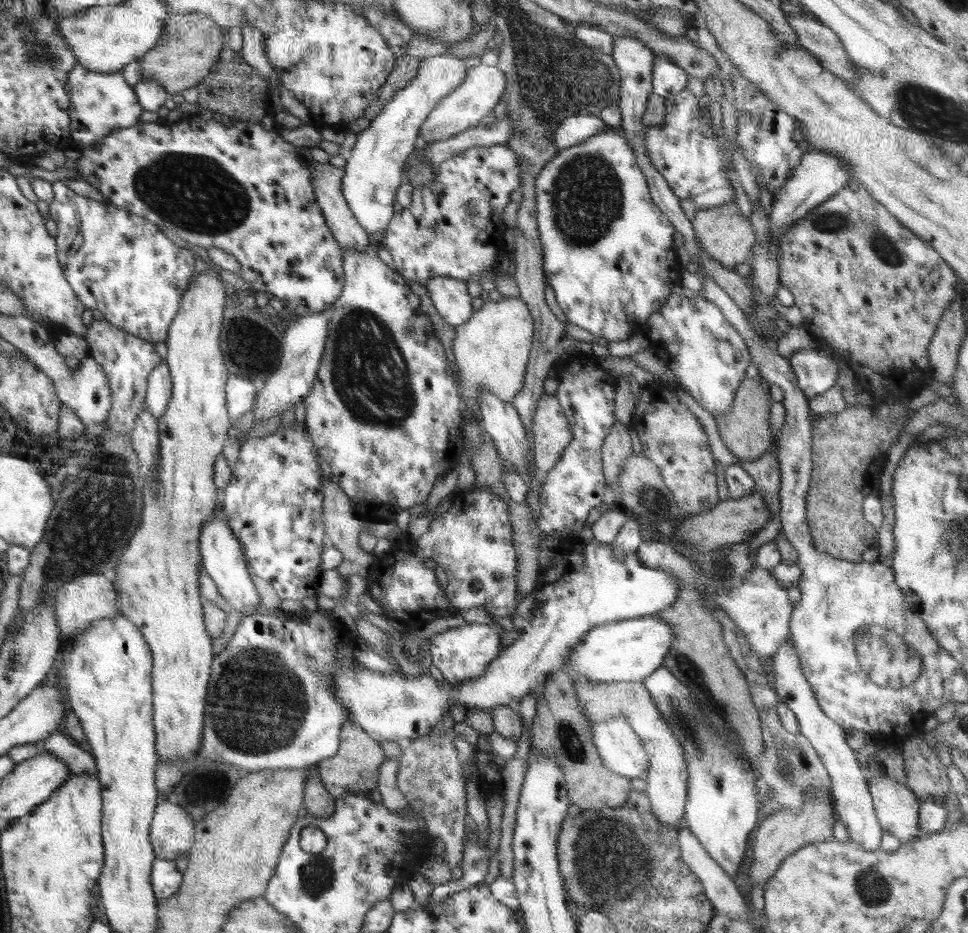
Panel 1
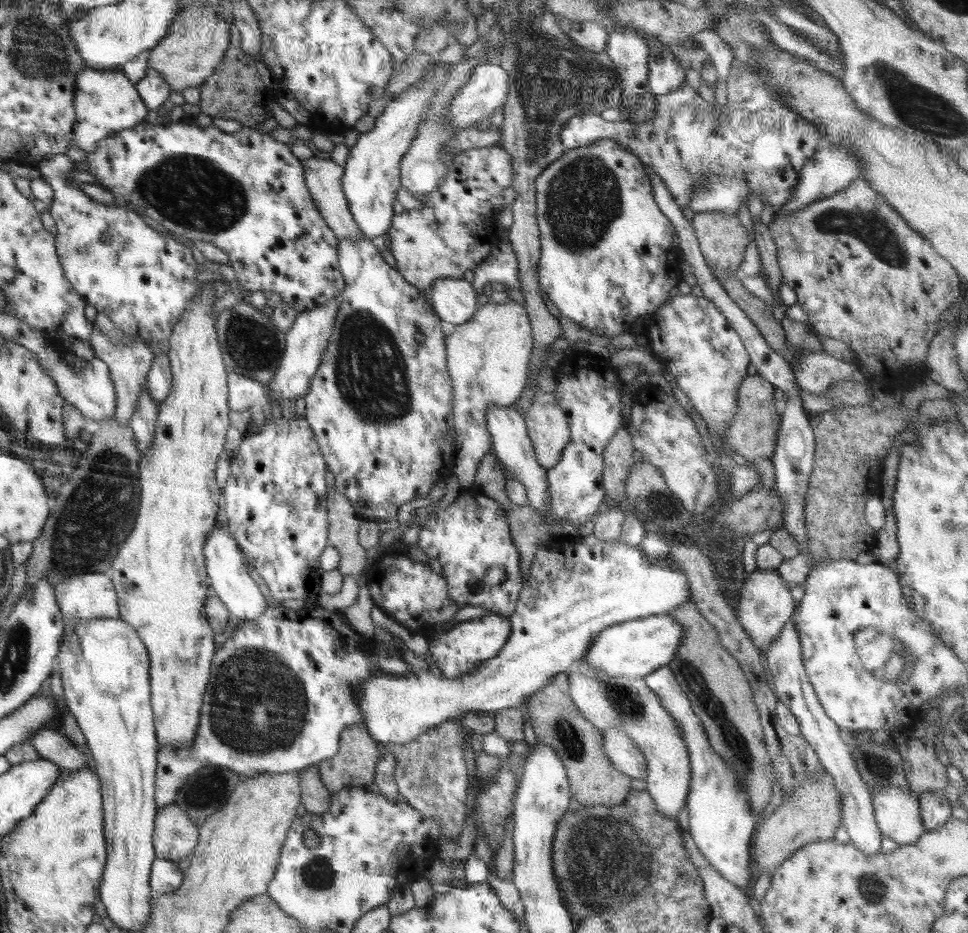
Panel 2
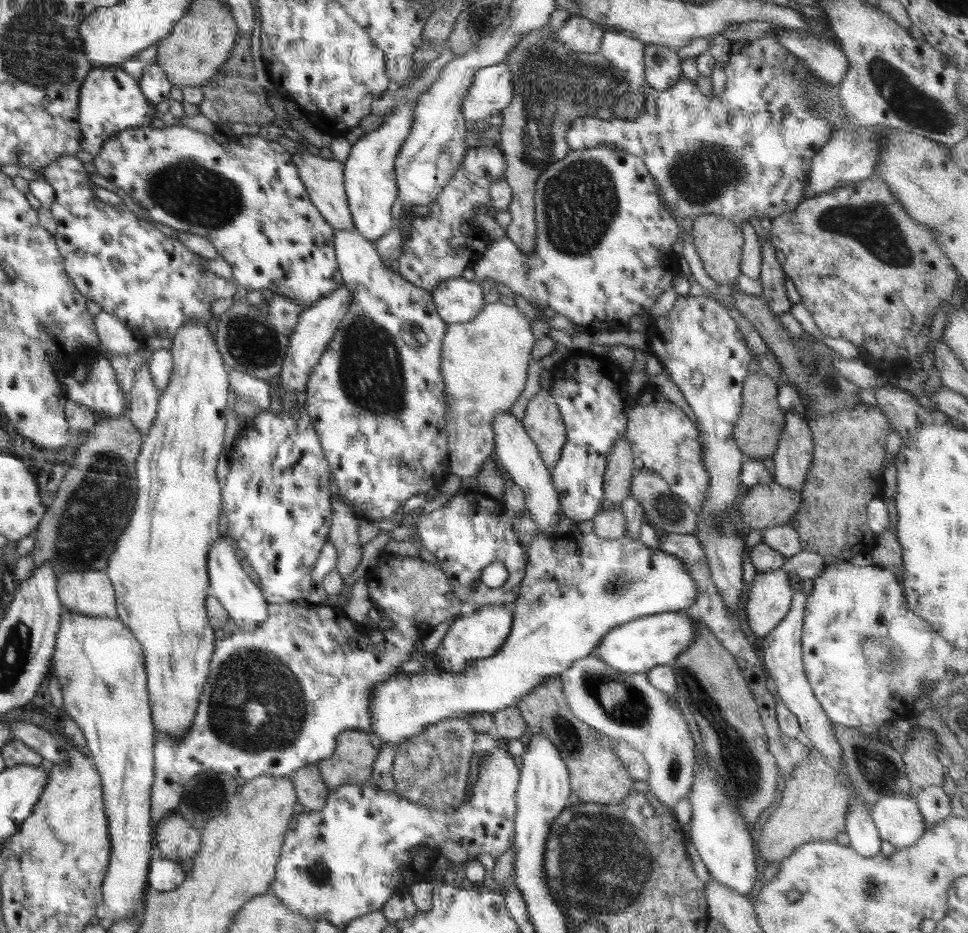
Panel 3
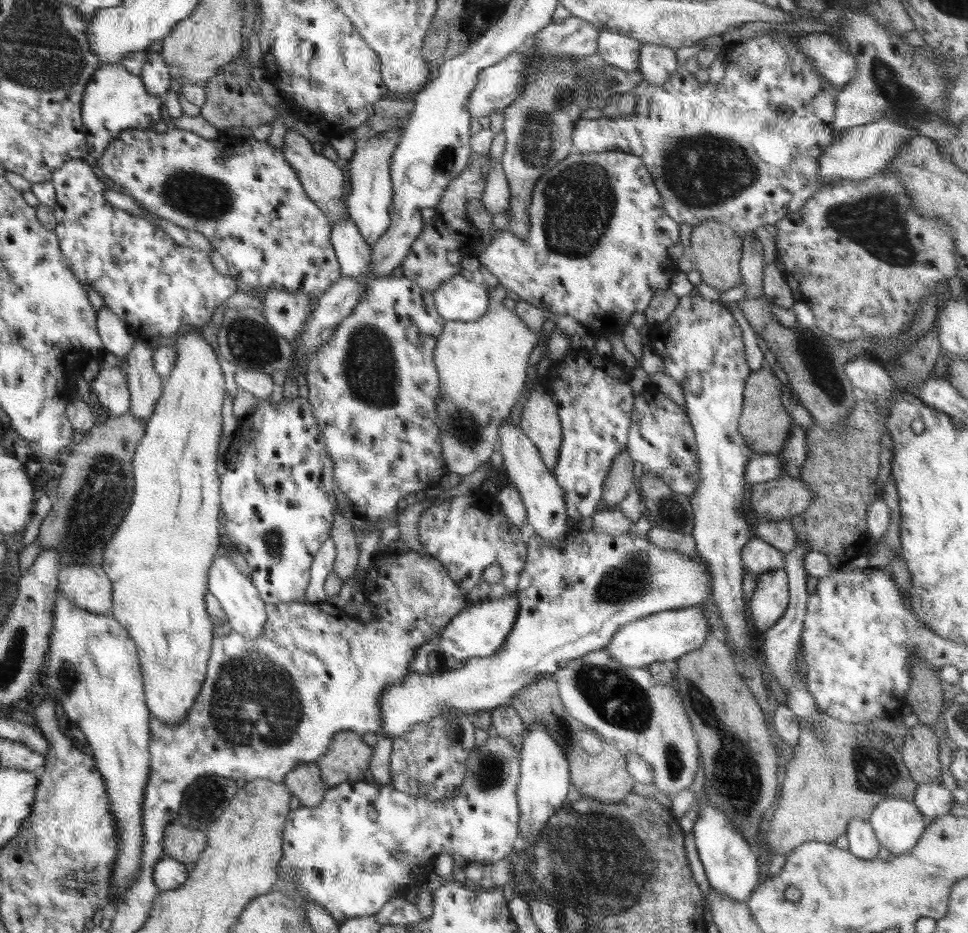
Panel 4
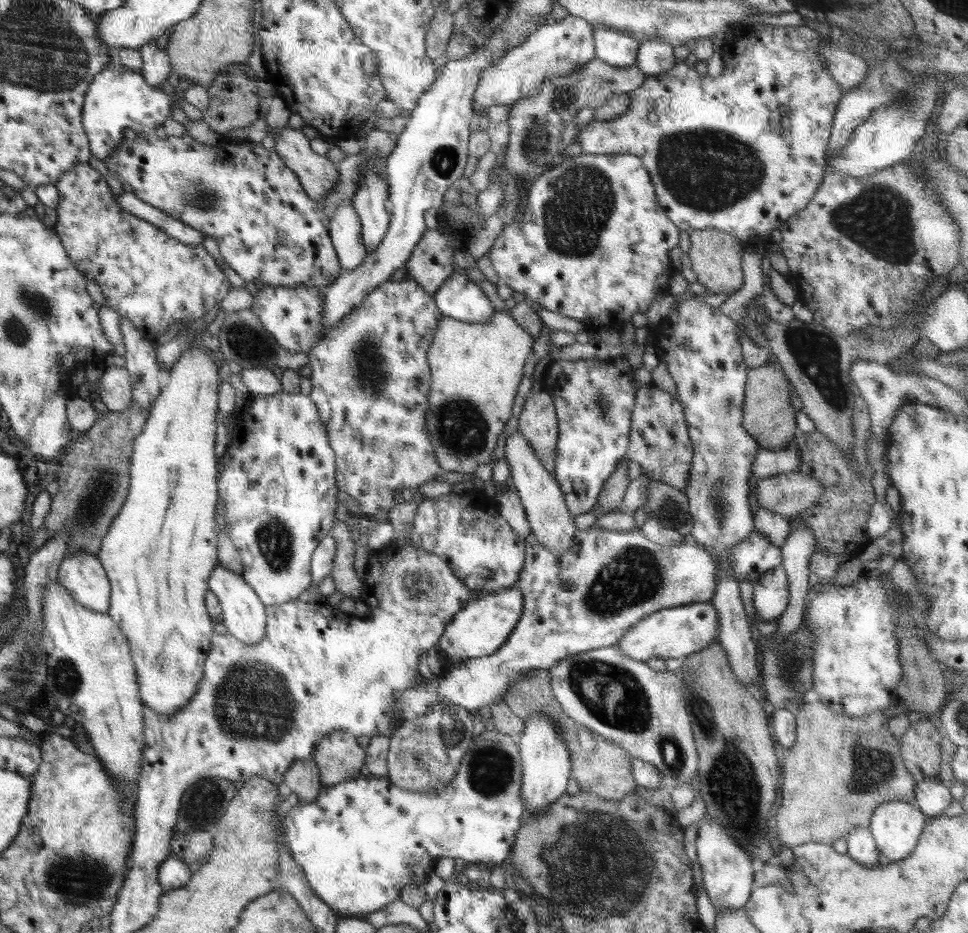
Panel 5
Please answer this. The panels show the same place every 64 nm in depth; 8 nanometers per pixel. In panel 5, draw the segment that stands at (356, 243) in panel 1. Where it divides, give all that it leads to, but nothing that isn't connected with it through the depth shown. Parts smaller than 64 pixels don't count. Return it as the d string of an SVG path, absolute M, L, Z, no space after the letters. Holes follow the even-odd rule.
M286 125L280 133L272 134L272 128L268 129L268 135L277 135L276 137L276 147L275 150L276 154L282 159L282 162L290 168L290 170L293 170L298 177L298 180L300 181L300 184L302 185L302 188L304 189L304 192L316 202L320 201L325 194L328 194L328 192L333 192L334 188L336 188L338 182L340 182L339 179L339 173L337 173L337 167L335 167L335 164L328 159L328 157L324 155L318 155L317 153L314 153L312 149L310 148L310 141L302 133L301 130L298 129L292 129L290 126Z

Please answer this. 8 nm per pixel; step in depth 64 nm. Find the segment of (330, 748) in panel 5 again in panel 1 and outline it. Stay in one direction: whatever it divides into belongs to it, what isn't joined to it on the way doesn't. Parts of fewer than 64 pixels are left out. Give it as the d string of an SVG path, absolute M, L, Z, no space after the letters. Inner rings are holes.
M350 721L342 724L339 744L339 750L334 756L316 764L326 791L335 798L352 794L376 796L378 770L385 760L379 742L368 737L360 726Z

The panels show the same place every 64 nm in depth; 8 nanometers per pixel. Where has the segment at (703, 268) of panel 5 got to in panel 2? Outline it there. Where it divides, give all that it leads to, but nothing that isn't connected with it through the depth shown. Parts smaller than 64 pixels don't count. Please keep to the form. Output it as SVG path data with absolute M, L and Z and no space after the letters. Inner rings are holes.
M712 211L710 213L696 213L691 223L694 234L699 243L702 256L714 276L728 274L737 275L738 268L744 259L744 251L750 243L750 235L746 227L740 222L736 213Z

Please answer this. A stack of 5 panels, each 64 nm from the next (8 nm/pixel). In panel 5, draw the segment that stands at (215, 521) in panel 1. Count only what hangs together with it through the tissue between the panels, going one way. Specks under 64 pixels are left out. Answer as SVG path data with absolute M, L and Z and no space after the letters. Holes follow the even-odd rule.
M219 562L208 577L208 586L209 590L218 597L222 609L222 624L227 628L227 632L244 644L260 642L265 635L266 613L265 606L255 590L240 575L236 575Z

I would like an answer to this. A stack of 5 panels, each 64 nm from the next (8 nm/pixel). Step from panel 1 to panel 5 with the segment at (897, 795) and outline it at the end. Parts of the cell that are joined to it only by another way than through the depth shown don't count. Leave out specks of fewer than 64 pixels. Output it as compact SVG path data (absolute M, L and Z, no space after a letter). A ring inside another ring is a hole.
M892 800L877 806L868 827L880 854L902 862L914 852L928 819L915 804Z

